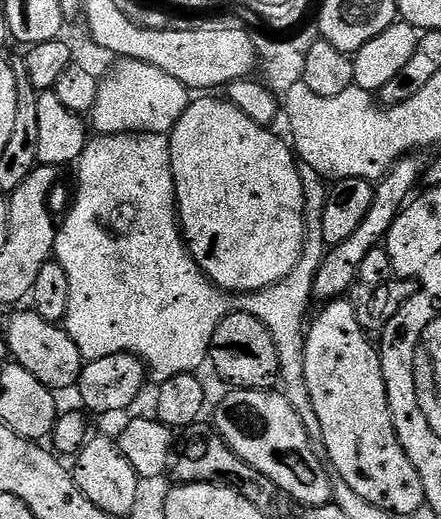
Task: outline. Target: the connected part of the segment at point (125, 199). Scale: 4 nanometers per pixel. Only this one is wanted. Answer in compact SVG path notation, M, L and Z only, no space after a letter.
M119 133L118 135L110 135L109 137L103 135L93 136L89 140L87 147L82 151L78 168L80 170L74 173L74 181L76 177L76 198L72 201L72 210L68 214L65 212L62 220L59 222L56 231L56 252L54 259L60 264L62 271L66 271L66 279L70 283L70 307L66 311L62 325L63 328L68 330L70 339L74 339L74 343L85 362L102 359L106 355L132 353L135 357L139 357L150 370L151 380L153 377L156 383L163 383L174 379L174 375L196 373L200 371L203 365L206 365L212 351L212 336L218 327L218 323L222 323L222 319L226 319L226 315L230 315L231 313L254 315L254 319L258 319L258 323L262 323L262 327L266 327L266 331L270 331L270 339L274 339L274 343L276 344L276 350L280 356L278 385L284 394L284 398L290 403L290 407L294 407L294 411L298 411L298 419L302 419L302 427L306 427L306 435L310 435L310 447L314 451L314 455L321 459L327 458L328 452L322 440L322 426L318 424L318 415L314 415L314 403L310 403L310 387L306 387L306 363L304 362L306 320L310 315L310 312L308 313L308 303L313 302L312 288L314 287L314 279L318 275L318 267L322 267L326 252L326 246L322 239L322 211L326 207L329 186L326 184L324 178L320 177L317 171L305 167L301 167L298 171L298 179L302 183L302 195L304 196L304 228L306 232L302 255L298 259L298 263L294 263L294 271L290 271L290 275L286 279L282 279L265 289L260 289L257 293L228 293L224 289L219 289L198 267L198 263L192 258L192 252L189 251L188 245L184 242L183 233L180 232L178 210L176 208L176 184L174 183L174 175L172 174L172 160L170 159L170 140L165 134Z

